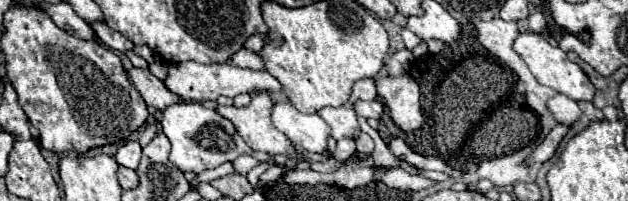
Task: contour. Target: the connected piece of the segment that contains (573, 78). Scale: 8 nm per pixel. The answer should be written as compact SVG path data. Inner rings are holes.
M522 31L516 41L514 41L514 51L524 59L524 63L528 65L528 69L532 71L532 75L546 87L552 87L558 93L568 95L574 101L592 101L594 97L594 85L590 83L590 79L586 77L586 73L572 61L568 61L566 53L560 47L550 45L542 35L532 33L532 31Z

